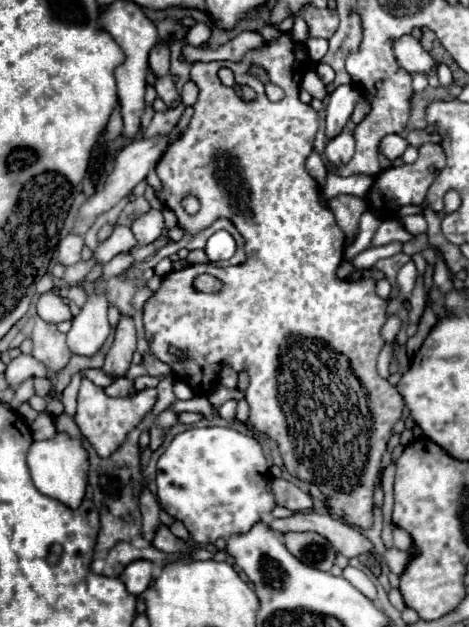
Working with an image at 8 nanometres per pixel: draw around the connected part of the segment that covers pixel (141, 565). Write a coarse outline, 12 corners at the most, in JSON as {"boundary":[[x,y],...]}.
{"boundary":[[136,560],[120,580],[132,596],[140,596],[152,582],[152,562]]}

